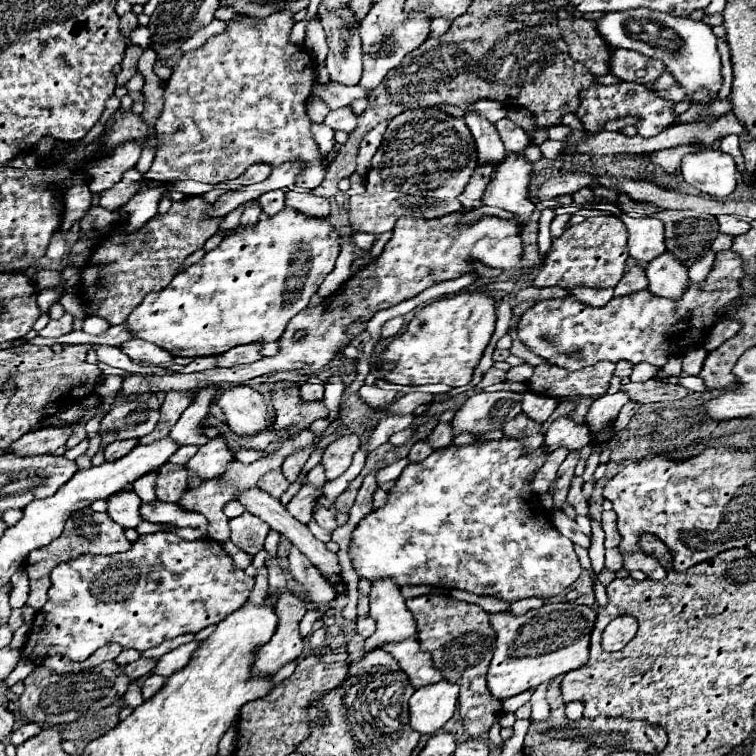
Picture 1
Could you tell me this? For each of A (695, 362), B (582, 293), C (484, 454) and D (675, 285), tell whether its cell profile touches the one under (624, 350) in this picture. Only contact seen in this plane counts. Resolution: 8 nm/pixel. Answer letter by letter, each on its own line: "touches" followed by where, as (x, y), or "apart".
A: touches (692, 349)
B: touches (589, 304)
C: apart
D: touches (668, 297)

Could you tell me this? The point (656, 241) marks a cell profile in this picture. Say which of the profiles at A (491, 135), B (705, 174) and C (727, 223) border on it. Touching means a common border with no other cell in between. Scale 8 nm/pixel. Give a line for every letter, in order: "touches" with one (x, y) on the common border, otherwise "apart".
A: apart
B: apart
C: apart

